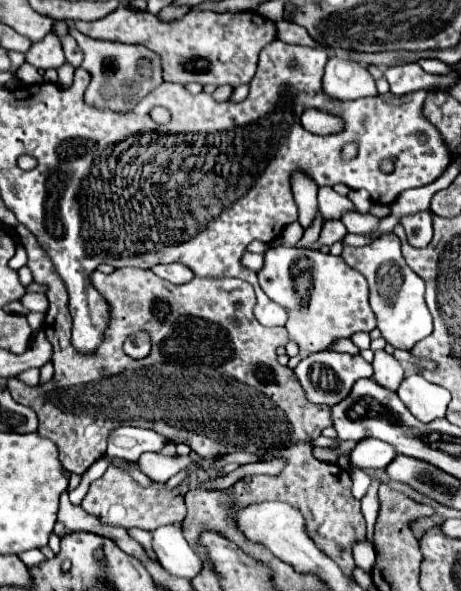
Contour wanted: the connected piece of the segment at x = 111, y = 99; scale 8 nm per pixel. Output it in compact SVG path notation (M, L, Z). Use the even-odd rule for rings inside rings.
M68 22L68 32L84 52L82 68L92 76L92 82L84 94L84 100L88 100L90 106L98 106L98 108L110 106L112 110L124 112L124 110L130 110L132 106L136 106L136 102L140 102L140 98L144 98L144 94L148 94L150 90L154 90L156 86L162 84L160 58L156 58L156 54L152 54L148 48L128 46L128 44L120 44L120 42L94 40L94 38L80 34L74 28L74 24L70 24L70 22ZM140 62L150 62L150 66L152 66L150 76L140 74Z

